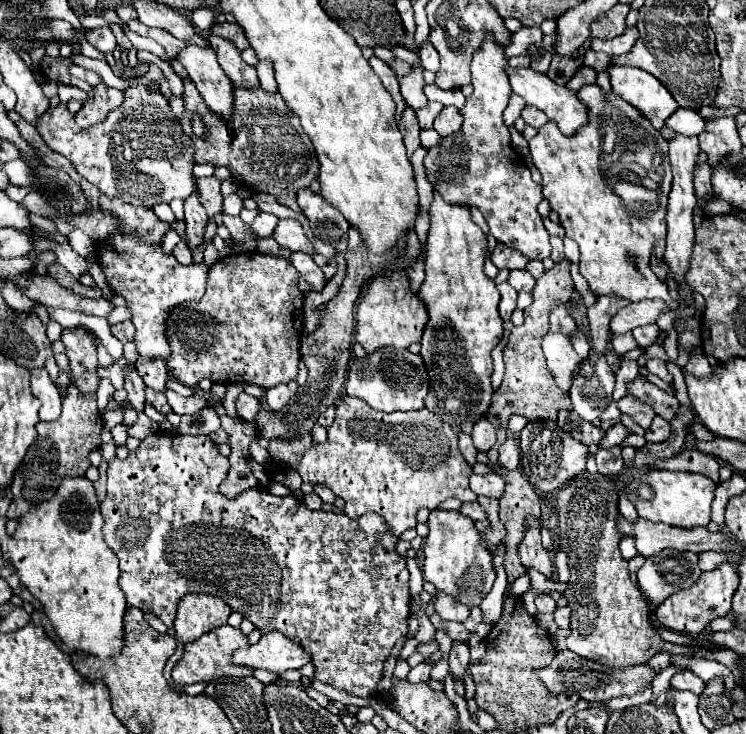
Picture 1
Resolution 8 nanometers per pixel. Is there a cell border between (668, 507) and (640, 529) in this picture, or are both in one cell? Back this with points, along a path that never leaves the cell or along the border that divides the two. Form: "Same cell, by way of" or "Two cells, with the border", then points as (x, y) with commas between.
Two cells, with the border (640, 517), (654, 523), (666, 523), (666, 525), (681, 527), (682, 529), (706, 528)

